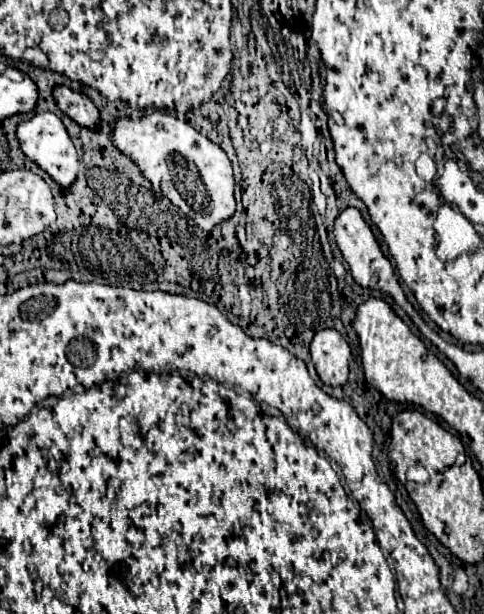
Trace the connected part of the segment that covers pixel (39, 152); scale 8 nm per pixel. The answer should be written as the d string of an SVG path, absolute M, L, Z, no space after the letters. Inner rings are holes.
M37 112L29 120L23 120L17 126L17 140L19 140L23 154L35 164L39 164L39 168L43 168L57 184L61 184L63 188L73 184L73 180L77 178L77 170L79 170L77 152L75 152L71 138L67 136L63 122L53 112Z

